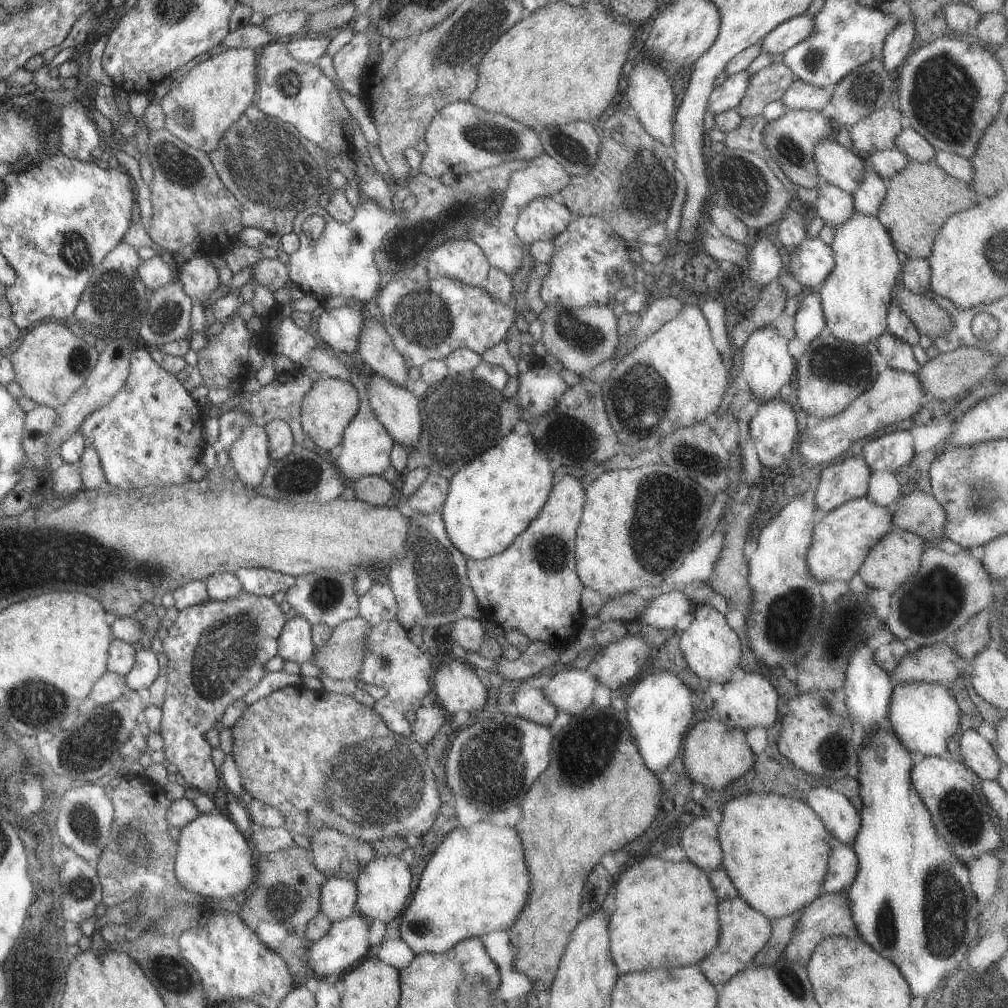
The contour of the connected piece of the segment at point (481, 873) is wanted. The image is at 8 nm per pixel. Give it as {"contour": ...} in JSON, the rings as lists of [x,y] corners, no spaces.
{"contour":[[[477,821],[468,827],[457,827],[448,832],[425,863],[419,882],[407,908],[399,920],[399,938],[415,954],[444,953],[459,941],[483,936],[512,925],[524,909],[530,893],[529,876],[525,868],[524,850],[513,827]]]}

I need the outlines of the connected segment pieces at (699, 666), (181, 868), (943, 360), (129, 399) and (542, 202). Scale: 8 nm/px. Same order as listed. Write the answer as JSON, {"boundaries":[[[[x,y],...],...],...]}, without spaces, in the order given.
{"boundaries":[[[[697,605],[691,612],[690,624],[684,631],[679,631],[679,650],[685,665],[704,682],[720,685],[735,679],[734,672],[739,669],[739,638],[727,626],[725,617],[710,606]]],[[[182,797],[166,810],[168,826],[179,828],[174,856],[174,876],[182,889],[212,900],[233,898],[254,884],[255,859],[249,840],[233,821],[219,812],[199,813],[193,801]]],[[[959,347],[952,351],[939,353],[937,356],[930,358],[925,364],[919,367],[915,376],[924,388],[926,395],[932,398],[944,401],[947,398],[956,400],[958,394],[965,392],[974,384],[983,381],[990,371],[993,371],[1001,357],[991,354],[989,351],[981,350],[975,347]]],[[[136,347],[130,353],[130,365],[124,384],[103,406],[90,412],[78,426],[87,447],[94,448],[107,483],[115,488],[141,488],[147,485],[168,487],[185,482],[205,448],[202,437],[203,410],[191,399],[175,375],[163,370],[150,357],[148,347]]],[[[537,197],[520,210],[514,233],[523,244],[551,240],[575,216],[550,197]]]]}

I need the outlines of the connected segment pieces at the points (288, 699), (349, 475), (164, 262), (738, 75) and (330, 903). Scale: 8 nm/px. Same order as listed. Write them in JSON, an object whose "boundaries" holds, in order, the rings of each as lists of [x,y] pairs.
{"boundaries":[[[[301,684],[286,686],[250,704],[230,729],[232,749],[229,755],[234,760],[244,790],[252,796],[253,800],[261,801],[277,810],[283,819],[282,827],[292,835],[301,834],[310,839],[314,831],[323,827],[372,843],[383,837],[401,837],[402,839],[409,835],[418,837],[424,835],[435,822],[440,809],[439,798],[437,798],[433,774],[431,774],[429,766],[425,764],[423,748],[411,738],[399,736],[390,731],[372,708],[361,705],[351,695],[327,693],[322,690],[316,693]]],[[[363,364],[351,366],[351,382],[357,391],[358,409],[351,422],[342,432],[340,444],[334,452],[335,466],[345,483],[356,481],[367,475],[380,475],[390,466],[390,450],[393,448],[393,439],[386,433],[381,423],[375,418],[374,412],[367,402],[365,376],[359,370],[367,370]]],[[[155,254],[151,258],[142,261],[136,268],[136,273],[141,284],[152,291],[163,286],[163,283],[175,279],[177,270],[178,268],[173,258]]],[[[743,69],[726,77],[719,86],[713,87],[706,100],[709,115],[715,116],[724,110],[734,108],[749,86],[749,77],[750,75]]],[[[327,877],[319,889],[319,912],[331,922],[347,918],[356,901],[356,884],[354,881]]]]}

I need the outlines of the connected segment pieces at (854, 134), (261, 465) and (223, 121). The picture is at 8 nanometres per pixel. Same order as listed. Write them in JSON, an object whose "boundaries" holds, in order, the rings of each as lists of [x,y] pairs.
{"boundaries":[[[[885,102],[882,107],[873,109],[867,116],[858,120],[848,129],[852,148],[860,155],[870,155],[875,151],[892,149],[894,138],[903,130],[905,122],[900,110],[895,110]]],[[[253,423],[240,430],[228,448],[228,465],[239,481],[253,488],[260,483],[270,461],[265,431]]],[[[252,48],[228,49],[194,65],[161,99],[164,129],[197,150],[215,150],[223,133],[255,101],[256,55]]]]}

